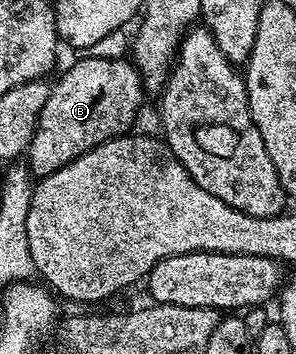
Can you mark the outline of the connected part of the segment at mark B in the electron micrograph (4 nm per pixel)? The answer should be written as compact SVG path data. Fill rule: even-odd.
M86 55L84 59L75 61L57 81L52 81L47 102L43 102L43 110L39 114L37 129L27 153L27 167L34 177L55 174L55 170L77 160L84 152L98 148L114 136L126 135L132 129L129 127L137 120L137 111L141 108L143 81L136 66L125 58L116 60Z

